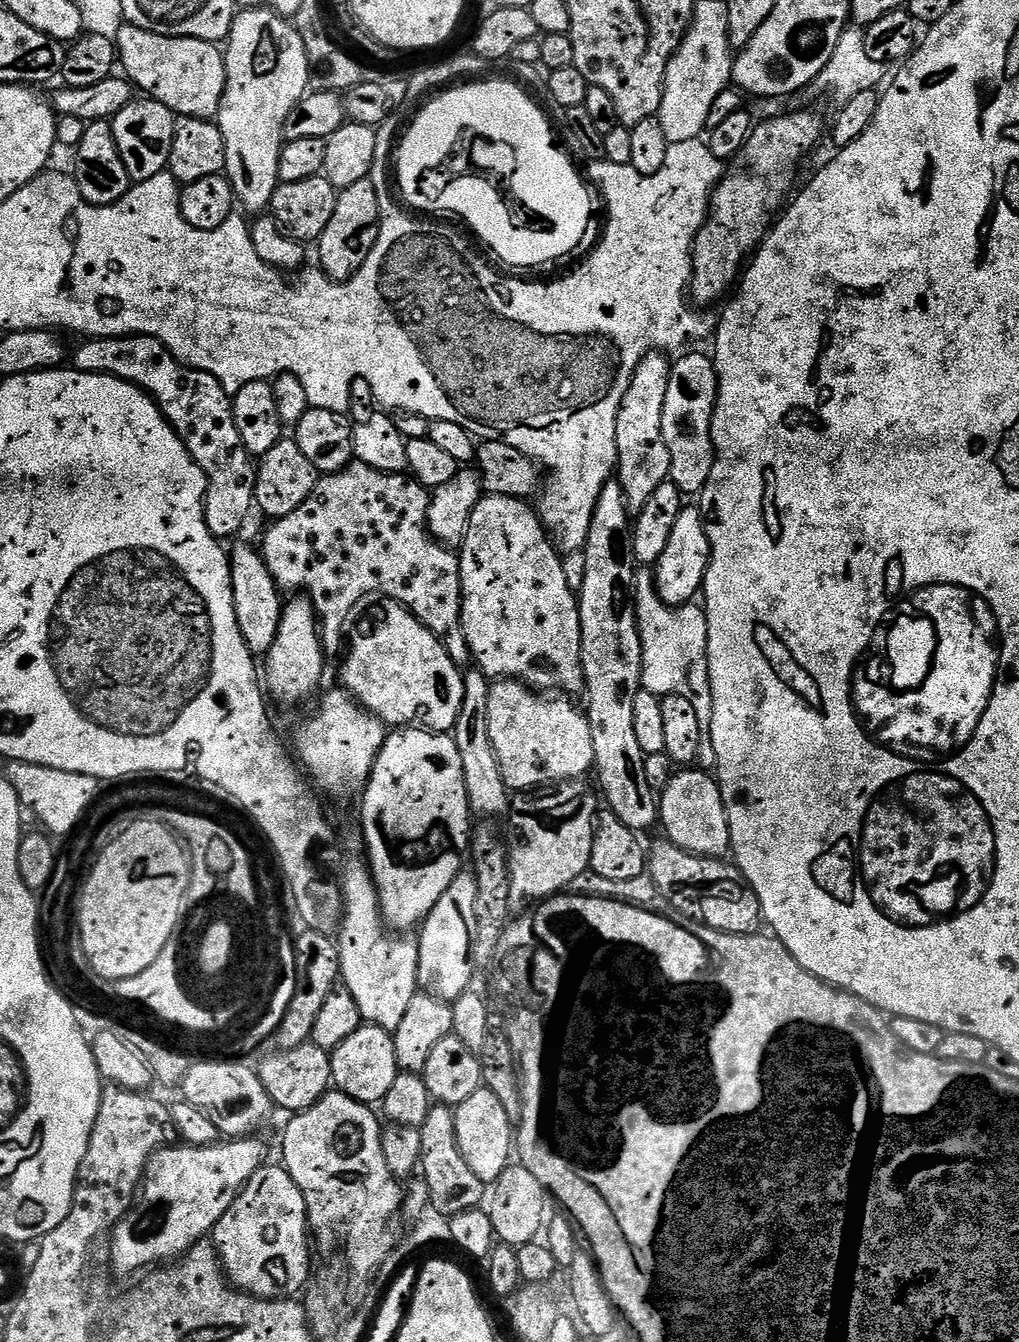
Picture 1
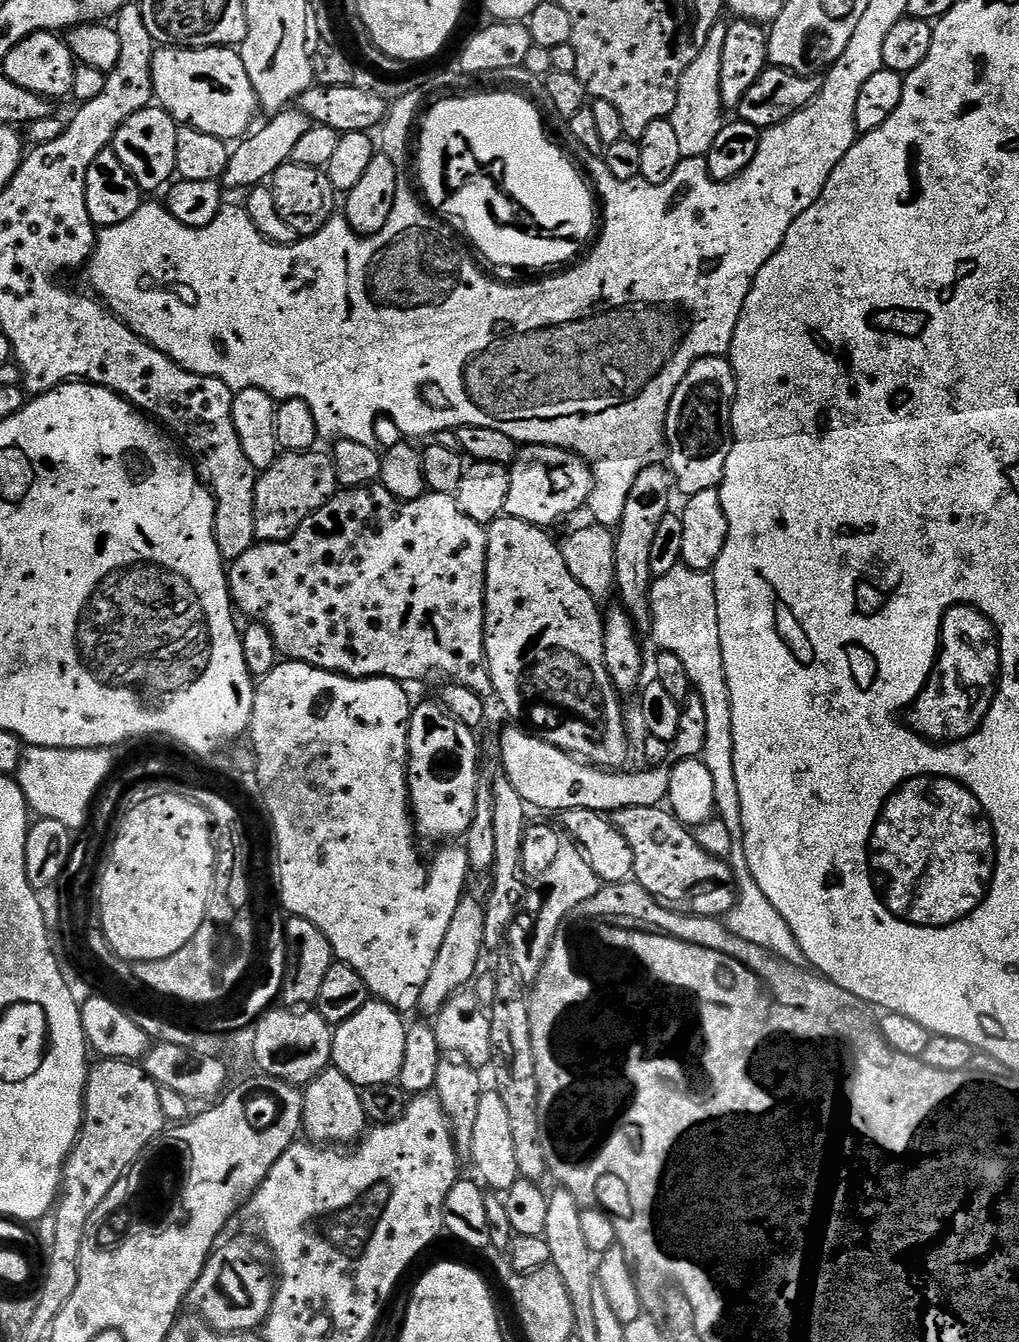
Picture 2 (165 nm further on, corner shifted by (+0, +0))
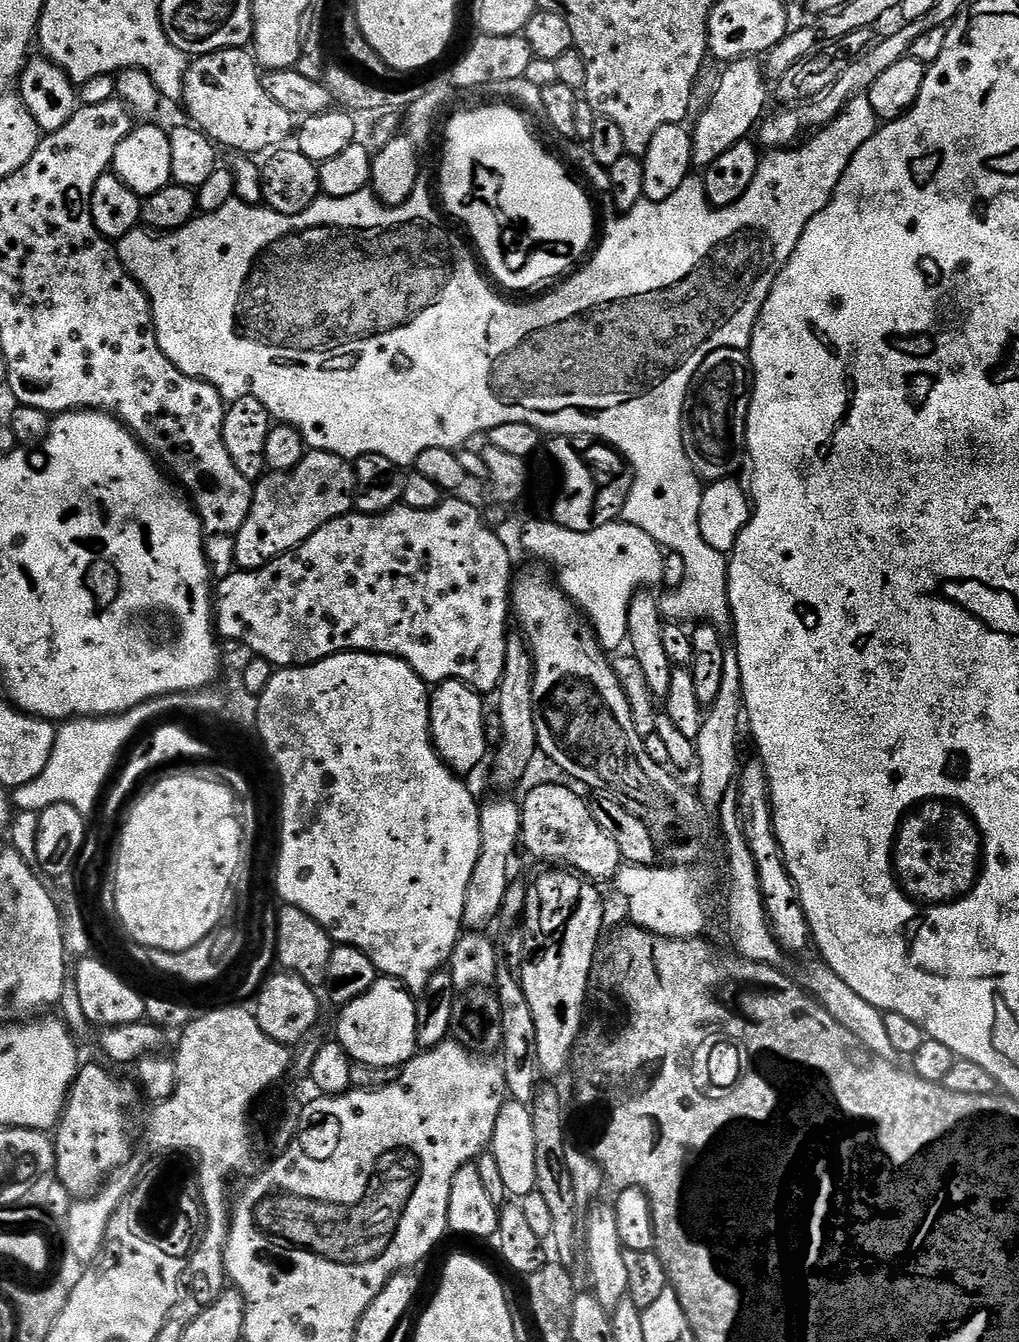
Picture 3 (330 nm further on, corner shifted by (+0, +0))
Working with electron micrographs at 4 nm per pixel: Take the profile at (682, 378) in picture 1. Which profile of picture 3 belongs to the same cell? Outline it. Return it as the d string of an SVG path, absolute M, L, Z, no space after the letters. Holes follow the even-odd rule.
M719 348L702 362L692 379L690 403L682 422L682 442L686 458L701 481L727 480L746 464L748 407L752 401L752 378L747 351Z

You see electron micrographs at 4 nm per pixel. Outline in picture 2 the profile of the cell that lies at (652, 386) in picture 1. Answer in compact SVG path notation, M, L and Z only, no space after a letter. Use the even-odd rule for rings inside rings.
M649 466L638 474L634 486L626 500L626 510L618 527L615 529L616 566L615 591L620 591L619 603L625 612L632 617L637 629L648 630L652 627L652 586L654 577L650 570L650 549L662 518L670 510L668 504L674 497L674 481L667 467Z

